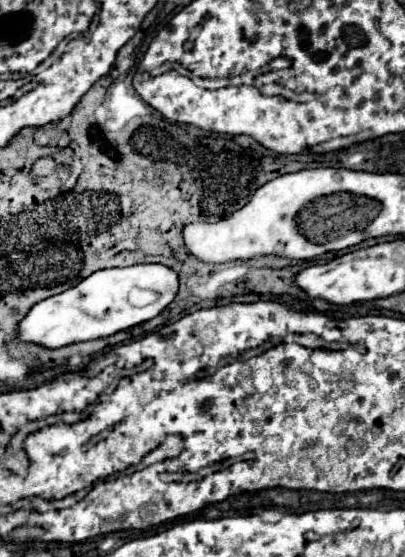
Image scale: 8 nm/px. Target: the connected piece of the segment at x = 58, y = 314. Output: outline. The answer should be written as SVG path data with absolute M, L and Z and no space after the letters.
M148 263L118 269L102 269L80 281L76 287L36 303L18 321L16 337L20 341L40 345L46 349L58 349L72 343L110 337L118 331L154 319L174 299L176 291L178 275L166 265Z

